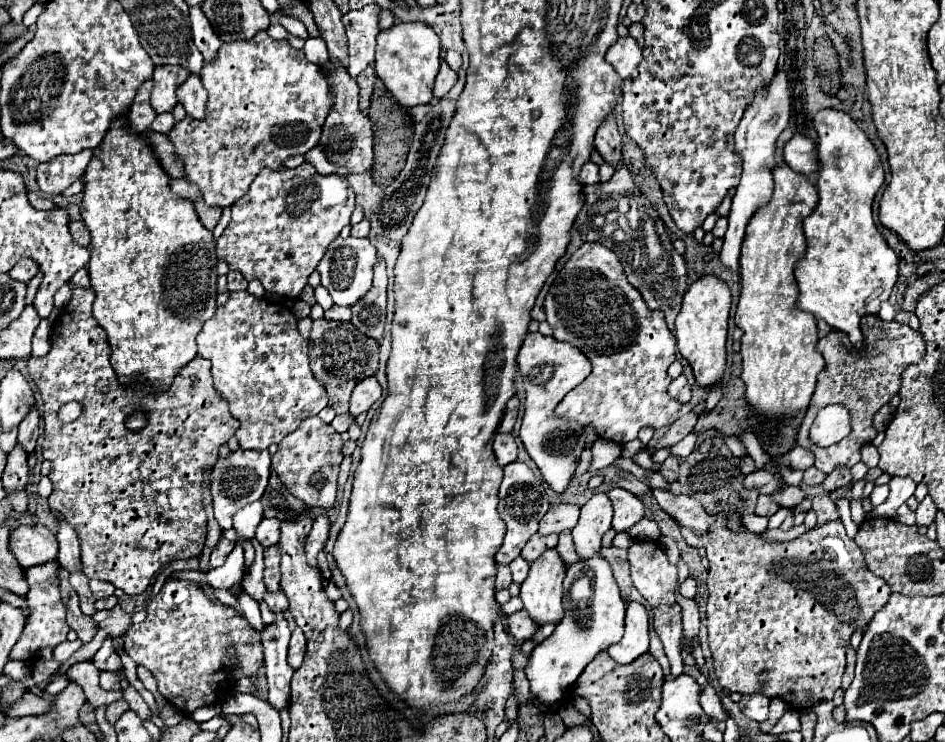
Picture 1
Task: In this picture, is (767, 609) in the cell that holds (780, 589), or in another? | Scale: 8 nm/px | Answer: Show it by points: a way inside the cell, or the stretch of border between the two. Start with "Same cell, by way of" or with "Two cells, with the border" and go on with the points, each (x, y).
Same cell, by way of (762, 599)

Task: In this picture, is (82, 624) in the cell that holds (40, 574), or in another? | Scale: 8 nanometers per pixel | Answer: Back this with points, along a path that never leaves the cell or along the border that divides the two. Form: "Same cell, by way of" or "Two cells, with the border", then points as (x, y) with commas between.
Two cells, with the border (60, 568), (57, 569), (58, 586), (60, 587), (60, 590), (63, 593), (63, 602), (66, 607), (66, 620), (69, 624), (70, 629)

